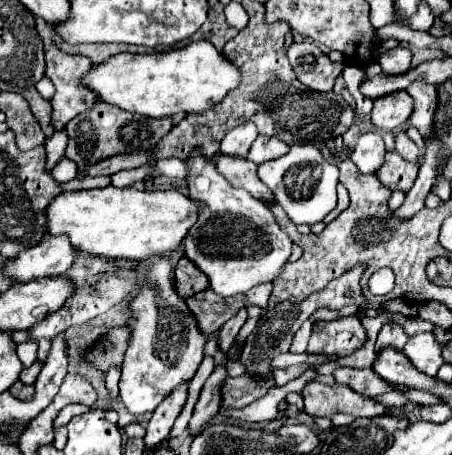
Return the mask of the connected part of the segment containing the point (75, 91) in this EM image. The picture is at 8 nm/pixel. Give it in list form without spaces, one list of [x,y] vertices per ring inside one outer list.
[[[37,20],[37,32],[41,34],[41,38],[45,42],[45,52],[47,52],[47,72],[45,72],[45,76],[55,86],[55,96],[51,100],[51,106],[53,106],[53,126],[55,126],[55,130],[63,130],[69,120],[73,120],[81,112],[91,110],[93,104],[97,102],[97,96],[91,90],[85,90],[81,86],[81,78],[91,70],[91,62],[85,56],[69,56],[65,52],[61,52],[57,46],[53,46],[53,42],[51,42],[53,28],[49,28],[49,24],[45,20]]]

